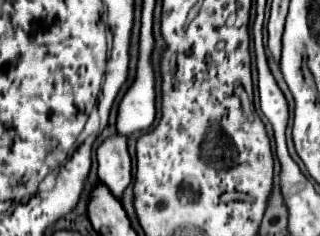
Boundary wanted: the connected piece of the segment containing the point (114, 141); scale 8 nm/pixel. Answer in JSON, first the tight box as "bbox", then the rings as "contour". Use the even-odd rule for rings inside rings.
{"bbox":[97,135,131,199],"contour":[[[115,135],[105,139],[97,149],[99,161],[99,179],[109,191],[121,199],[123,191],[131,183],[131,157],[127,153],[127,139],[123,135]]]}

